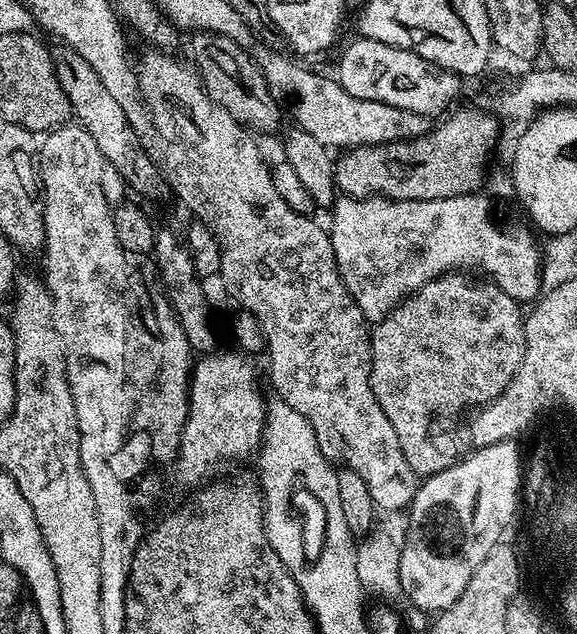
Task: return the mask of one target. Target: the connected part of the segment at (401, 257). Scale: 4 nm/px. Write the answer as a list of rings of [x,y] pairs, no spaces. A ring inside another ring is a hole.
[[[482,194],[438,201],[388,200],[386,196],[336,197],[332,205],[333,228],[328,229],[329,241],[335,254],[339,274],[355,306],[365,315],[366,321],[376,322],[406,296],[422,288],[427,282],[454,270],[478,268],[492,283],[498,284],[510,298],[518,302],[533,302],[542,291],[542,249],[534,244],[532,236],[523,228],[500,228],[493,221],[493,208]]]

